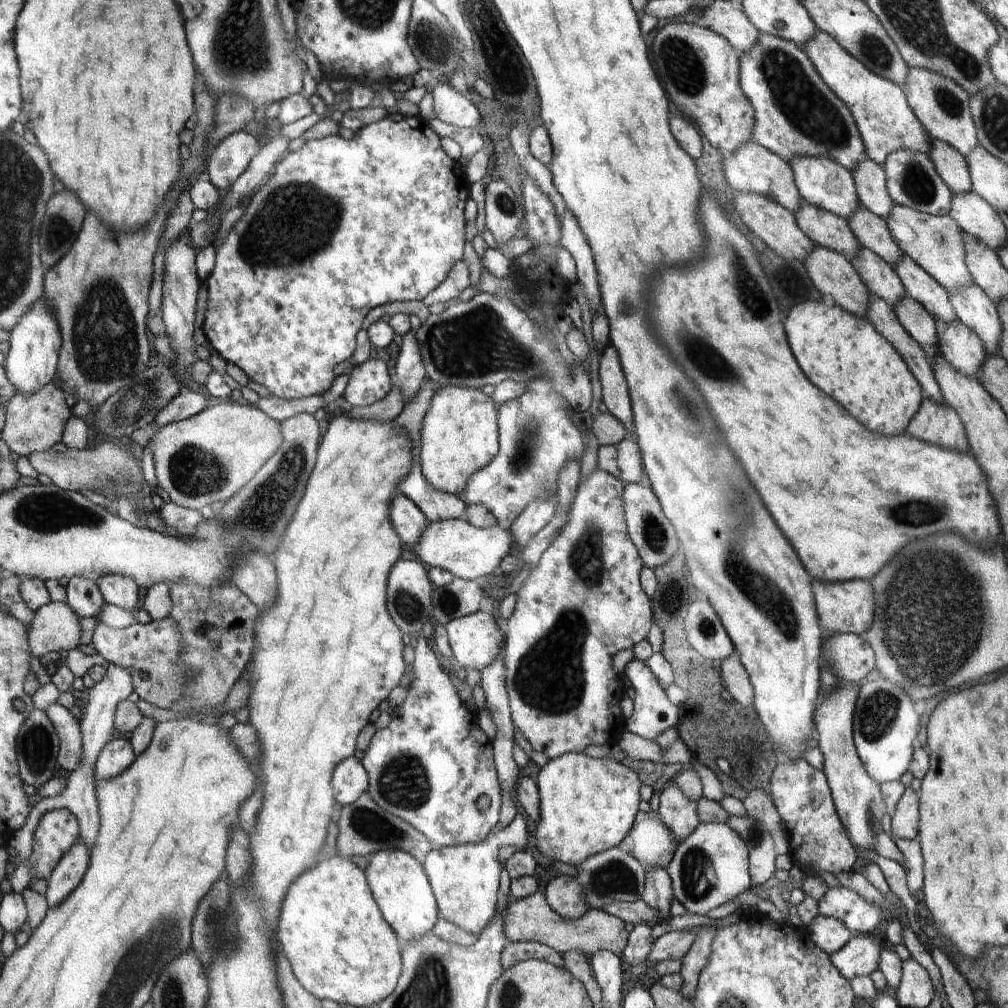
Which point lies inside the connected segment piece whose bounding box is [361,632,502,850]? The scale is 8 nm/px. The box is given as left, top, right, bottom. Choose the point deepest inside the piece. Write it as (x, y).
(425, 767)

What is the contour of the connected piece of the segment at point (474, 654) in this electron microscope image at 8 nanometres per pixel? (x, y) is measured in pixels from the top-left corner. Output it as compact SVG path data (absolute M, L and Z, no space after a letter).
M482 609L477 613L449 621L445 628L453 656L460 665L462 664L464 670L474 668L474 670L482 672L486 666L493 665L503 654L505 646L504 625L496 615L489 611L486 612Z

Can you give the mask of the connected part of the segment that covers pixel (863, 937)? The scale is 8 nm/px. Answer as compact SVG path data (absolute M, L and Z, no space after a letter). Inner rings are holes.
M856 934L829 958L846 979L852 980L860 975L870 976L880 968L882 947L868 934Z

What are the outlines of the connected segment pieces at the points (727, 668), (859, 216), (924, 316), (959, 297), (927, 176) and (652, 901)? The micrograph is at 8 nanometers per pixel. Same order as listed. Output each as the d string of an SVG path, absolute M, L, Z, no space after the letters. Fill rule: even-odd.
M735 653L721 661L722 678L725 679L731 699L740 702L742 706L751 706L754 698L753 686L746 669L740 662L740 657Z
M860 206L853 216L848 218L858 242L864 248L883 258L893 269L906 256L898 246L885 219Z
M906 294L896 306L901 325L926 350L937 351L939 332L934 317L912 296Z
M976 283L950 290L948 293L958 320L977 332L988 356L997 354L1002 323L998 318L996 305Z
M896 150L889 155L882 168L886 175L886 190L895 204L934 216L948 215L952 212L954 192L938 174L928 155L922 154L922 152L914 154L912 150Z
M652 868L645 872L643 901L656 912L658 920L666 920L670 914L672 904L672 880L666 872L666 868Z

